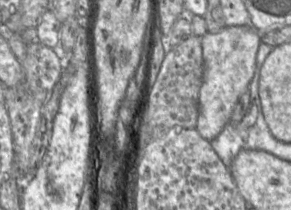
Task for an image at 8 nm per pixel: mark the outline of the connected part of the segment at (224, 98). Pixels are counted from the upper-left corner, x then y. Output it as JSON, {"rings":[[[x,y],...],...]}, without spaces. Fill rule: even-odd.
{"rings":[[[251,25],[225,26],[218,32],[206,32],[201,38],[203,54],[203,79],[199,91],[198,119],[196,130],[206,140],[214,139],[230,121],[233,108],[244,93],[254,75],[256,54],[261,38]]]}

